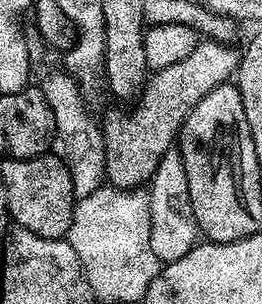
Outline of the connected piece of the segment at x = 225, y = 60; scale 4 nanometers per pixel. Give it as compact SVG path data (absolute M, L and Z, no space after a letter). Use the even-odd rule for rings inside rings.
M200 40L188 57L173 67L152 72L143 92L130 106L128 113L115 109L101 121L103 135L103 172L106 180L117 189L137 189L146 186L165 151L177 141L183 120L201 103L209 91L228 84L236 76L240 50L230 44Z

